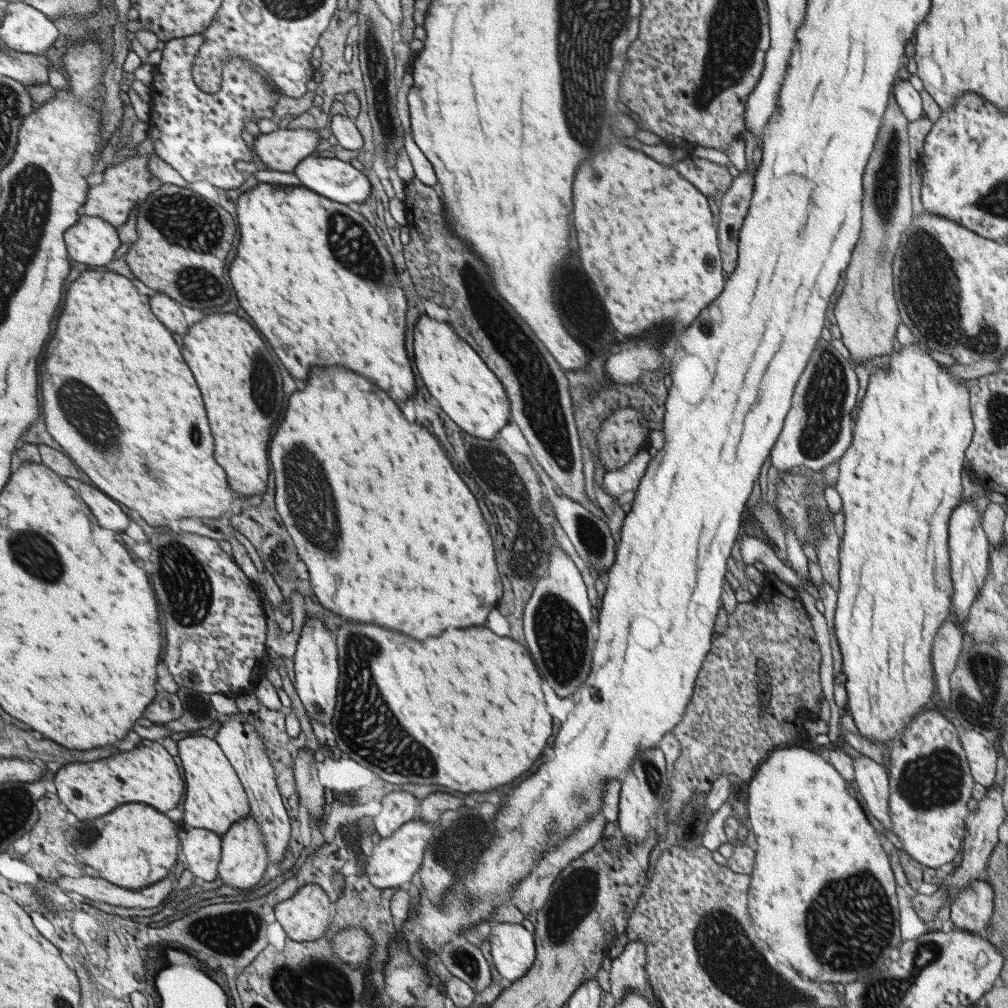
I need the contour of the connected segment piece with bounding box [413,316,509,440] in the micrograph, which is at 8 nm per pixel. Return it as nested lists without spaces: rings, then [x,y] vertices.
[[[421,316],[413,328],[413,358],[429,394],[463,432],[475,438],[491,440],[496,437],[495,432],[507,424],[509,400],[503,392],[503,386],[493,372],[485,368],[475,349],[463,338],[455,336],[447,324]]]

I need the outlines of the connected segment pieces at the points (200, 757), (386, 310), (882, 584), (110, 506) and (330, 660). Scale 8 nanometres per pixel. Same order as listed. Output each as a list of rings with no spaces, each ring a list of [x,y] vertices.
[[[189,735],[181,739],[179,754],[187,784],[183,817],[185,828],[205,828],[224,835],[236,822],[250,816],[252,808],[245,786],[216,738]]]
[[[263,182],[239,197],[237,218],[239,218],[239,224],[241,224],[241,244],[237,248],[237,256],[231,264],[233,288],[239,294],[241,306],[255,320],[261,334],[271,342],[279,360],[289,368],[291,376],[301,378],[301,380],[309,380],[311,370],[315,366],[345,366],[345,368],[351,368],[353,372],[357,372],[359,376],[365,376],[367,380],[373,380],[373,384],[377,384],[377,388],[385,388],[385,392],[389,392],[389,396],[393,396],[393,400],[397,400],[397,404],[403,404],[409,396],[413,396],[415,394],[413,374],[411,374],[411,366],[409,366],[409,360],[407,360],[407,354],[405,354],[405,348],[403,348],[405,304],[407,302],[405,302],[405,296],[403,296],[399,284],[395,282],[395,270],[393,270],[393,264],[391,264],[391,256],[387,254],[381,240],[373,232],[375,229],[365,222],[367,218],[361,213],[351,210],[345,204],[337,204],[337,202],[333,202],[333,200],[313,192],[313,190],[307,190],[305,186],[297,187]]]
[[[917,341],[912,344],[900,345],[899,350],[895,350],[895,353],[891,353],[884,361],[879,361],[877,365],[874,365],[870,369],[869,379],[867,380],[867,387],[865,388],[865,393],[861,398],[861,404],[859,404],[859,409],[857,410],[857,424],[856,430],[853,431],[853,442],[849,446],[848,450],[845,450],[841,458],[838,459],[838,469],[836,483],[834,485],[835,490],[839,494],[842,502],[842,514],[843,514],[843,534],[841,536],[841,543],[839,547],[838,554],[838,590],[836,591],[836,605],[833,618],[833,633],[835,640],[841,653],[841,673],[845,675],[844,690],[846,691],[846,705],[847,705],[847,717],[851,718],[854,722],[855,727],[863,737],[875,742],[889,742],[893,736],[897,739],[897,735],[902,734],[906,730],[909,722],[912,722],[915,717],[915,710],[921,708],[933,694],[933,678],[931,678],[931,664],[929,664],[929,646],[933,643],[933,636],[937,631],[937,628],[945,621],[945,616],[947,616],[947,608],[949,608],[949,596],[952,596],[952,582],[951,582],[951,561],[948,556],[949,554],[949,524],[950,516],[952,516],[953,510],[955,510],[955,502],[959,500],[959,494],[961,494],[961,484],[959,484],[959,474],[961,474],[961,464],[963,464],[963,450],[967,448],[969,444],[969,438],[971,438],[971,432],[975,432],[975,426],[971,426],[971,416],[969,416],[969,402],[967,402],[967,388],[963,386],[963,382],[959,384],[957,378],[953,378],[945,366],[935,362],[927,352],[925,352],[925,347],[918,343]]]
[[[66,477],[65,482],[72,486],[77,493],[80,493],[81,498],[93,510],[93,514],[97,516],[97,520],[99,520],[99,524],[103,528],[109,528],[109,530],[115,530],[115,532],[127,530],[127,526],[129,526],[129,522],[132,522],[132,519],[121,510],[121,506],[117,504],[116,500],[107,496],[98,487],[87,484],[84,481]]]
[[[306,618],[297,652],[293,656],[296,676],[292,681],[298,697],[306,709],[306,714],[325,726],[331,724],[337,706],[337,688],[341,676],[337,646],[337,639],[333,640],[333,632],[325,628],[321,620]]]

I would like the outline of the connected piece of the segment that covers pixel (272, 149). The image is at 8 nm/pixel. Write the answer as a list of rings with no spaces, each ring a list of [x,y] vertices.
[[[276,129],[260,134],[253,147],[257,157],[267,168],[281,172],[295,172],[300,162],[313,155],[321,142],[317,129]]]

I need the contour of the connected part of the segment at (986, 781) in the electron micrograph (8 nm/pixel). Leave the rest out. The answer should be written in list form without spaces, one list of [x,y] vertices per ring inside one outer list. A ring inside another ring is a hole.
[[[960,729],[959,736],[974,780],[989,787],[995,778],[997,752],[982,734],[974,730]]]

